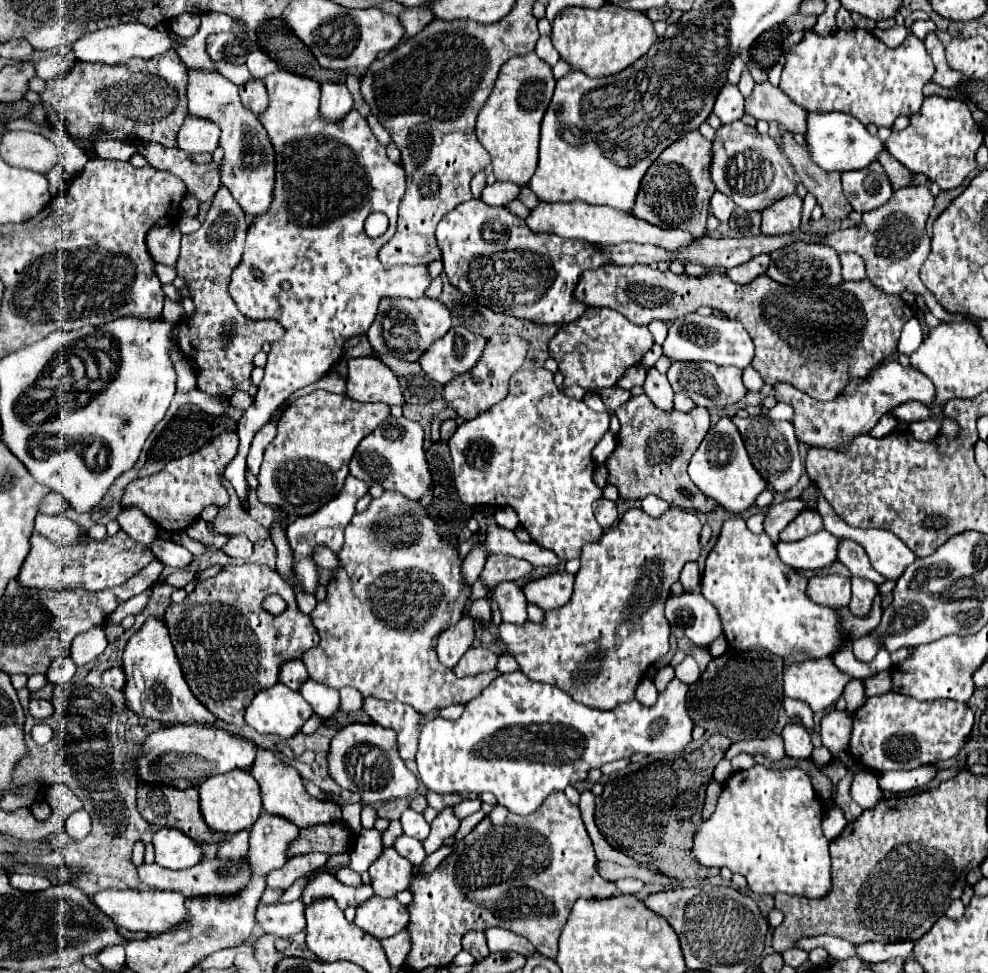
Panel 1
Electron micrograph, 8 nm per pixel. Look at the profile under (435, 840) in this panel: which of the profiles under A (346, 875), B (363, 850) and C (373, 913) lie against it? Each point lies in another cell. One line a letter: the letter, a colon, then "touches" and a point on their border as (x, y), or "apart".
A: apart
B: apart
C: apart

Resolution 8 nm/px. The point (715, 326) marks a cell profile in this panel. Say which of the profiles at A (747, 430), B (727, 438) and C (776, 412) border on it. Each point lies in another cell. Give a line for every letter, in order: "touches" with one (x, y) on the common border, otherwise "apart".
A: apart
B: apart
C: apart

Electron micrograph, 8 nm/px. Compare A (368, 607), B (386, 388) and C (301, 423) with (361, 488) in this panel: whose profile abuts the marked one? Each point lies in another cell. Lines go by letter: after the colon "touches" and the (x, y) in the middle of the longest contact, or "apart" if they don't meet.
A: touches (343, 534)
B: apart
C: touches (326, 502)

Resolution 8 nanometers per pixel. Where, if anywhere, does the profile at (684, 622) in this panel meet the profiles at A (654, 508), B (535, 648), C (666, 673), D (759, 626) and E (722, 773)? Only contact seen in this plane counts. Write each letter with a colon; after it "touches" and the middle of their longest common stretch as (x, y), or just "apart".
A: apart
B: touches (664, 612)
C: apart
D: touches (716, 610)
E: apart

